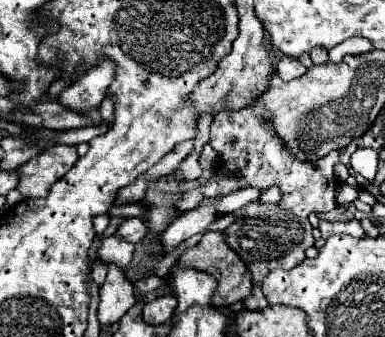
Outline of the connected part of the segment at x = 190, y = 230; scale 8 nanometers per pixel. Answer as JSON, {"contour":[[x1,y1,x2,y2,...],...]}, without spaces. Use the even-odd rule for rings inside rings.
{"contour":[[220,197,204,199,200,203,200,207,192,209,192,211,184,211,182,217,178,217,176,221,170,223,170,227,162,235,162,243,164,243,166,253,172,251,174,247,178,247,184,239,204,233,216,219,220,219,220,215,216,211,216,201,220,201]]}

